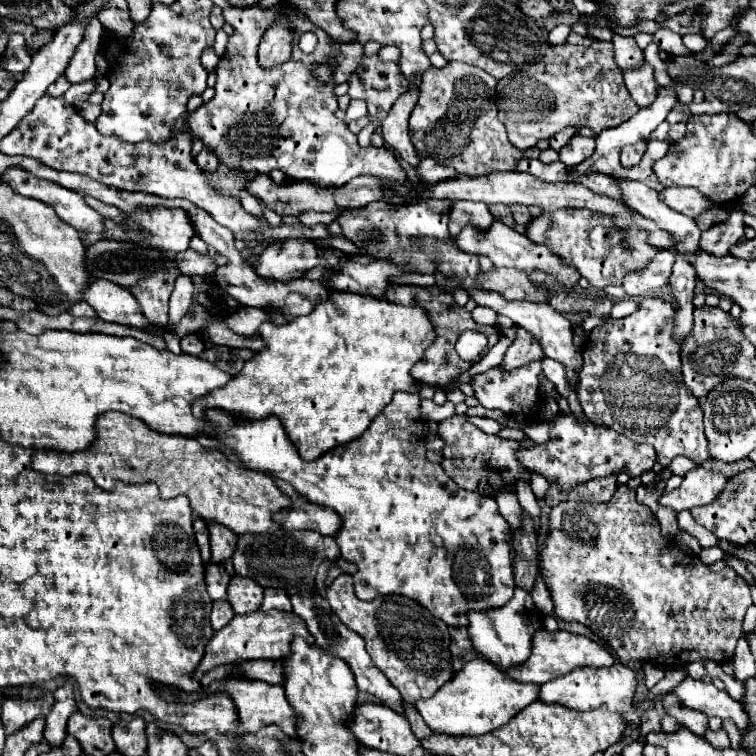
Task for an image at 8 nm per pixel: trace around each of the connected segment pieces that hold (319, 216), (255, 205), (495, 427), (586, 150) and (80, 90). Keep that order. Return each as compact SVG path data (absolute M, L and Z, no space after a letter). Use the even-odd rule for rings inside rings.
M334 210L334 212L300 212L298 220L304 226L312 228L312 224L330 224L330 222L334 222L342 212L344 210Z
M242 188L242 190L240 190L240 202L248 213L254 214L260 218L263 217L263 211L258 199L250 195L246 188Z
M472 418L472 422L486 434L498 434L498 430L502 430L502 426L490 418Z
M574 136L566 146L560 148L560 162L564 162L568 168L584 162L586 158L590 158L594 152L594 138L586 138L586 136Z
M86 80L86 82L80 82L80 84L72 84L66 94L64 94L64 100L72 106L78 106L80 102L86 102L88 96L94 92L94 86L96 82L94 80Z

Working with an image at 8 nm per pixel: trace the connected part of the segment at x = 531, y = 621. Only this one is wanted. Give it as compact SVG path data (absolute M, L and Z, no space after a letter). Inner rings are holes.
M516 588L512 600L504 608L494 608L488 612L470 612L468 614L468 634L472 638L474 648L488 658L492 664L502 668L516 668L528 660L532 654L532 638L538 630L544 628L542 614L534 606L532 596L526 590Z

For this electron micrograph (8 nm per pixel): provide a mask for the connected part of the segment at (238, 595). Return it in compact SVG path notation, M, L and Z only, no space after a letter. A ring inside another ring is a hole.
M234 576L228 586L228 602L236 614L250 614L262 606L264 588L256 580L244 580L244 576Z

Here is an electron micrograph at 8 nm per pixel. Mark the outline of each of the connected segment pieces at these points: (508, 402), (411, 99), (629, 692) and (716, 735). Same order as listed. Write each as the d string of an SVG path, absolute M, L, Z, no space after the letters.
M532 362L532 364L526 364L526 366L514 368L514 370L506 370L500 364L500 366L494 366L494 368L482 372L482 374L474 374L470 378L470 386L474 388L474 396L476 396L480 406L490 408L490 410L498 408L498 410L506 412L508 416L532 422L537 420L537 412L540 411L541 404L544 402L542 394L540 394L538 374L540 374L540 362Z
M412 84L412 92L406 92L404 96L400 96L400 100L396 100L388 116L382 120L382 136L386 144L390 144L392 150L400 154L400 158L408 162L412 168L418 168L420 164L420 158L408 136L408 116L414 110L416 100L418 100L418 90Z
M616 662L612 668L576 668L576 672L568 672L564 676L540 686L540 700L546 704L562 704L562 706L568 706L574 710L594 710L594 708L606 706L610 712L618 712L618 714L626 714L632 710L634 694L636 694L636 676L634 676L632 668L628 668L626 664L620 664L620 662Z
M708 728L708 732L704 732L703 738L708 740L714 748L728 748L730 746L730 740L728 740L728 734L724 732L724 728L720 728L716 732Z

